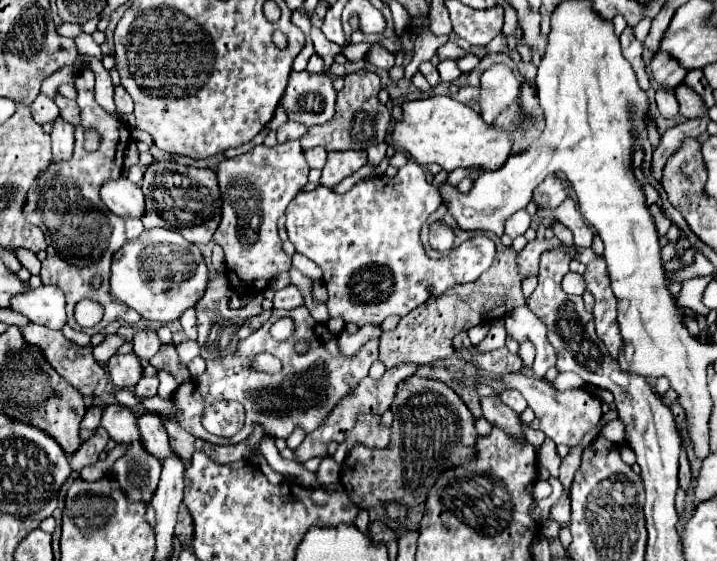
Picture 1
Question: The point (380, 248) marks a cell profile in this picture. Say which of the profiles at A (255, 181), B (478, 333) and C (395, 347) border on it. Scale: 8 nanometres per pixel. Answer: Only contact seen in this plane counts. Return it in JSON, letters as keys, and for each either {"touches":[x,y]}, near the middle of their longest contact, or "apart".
{"A":{"touches":[289,202]},"B":"apart","C":{"touches":[459,283]}}

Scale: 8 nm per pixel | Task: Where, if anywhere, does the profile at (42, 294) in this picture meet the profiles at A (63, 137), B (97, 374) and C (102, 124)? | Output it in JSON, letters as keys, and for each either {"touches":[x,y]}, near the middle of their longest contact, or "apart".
{"A":"apart","B":{"touches":[45,326]},"C":{"touches":[64,296]}}

